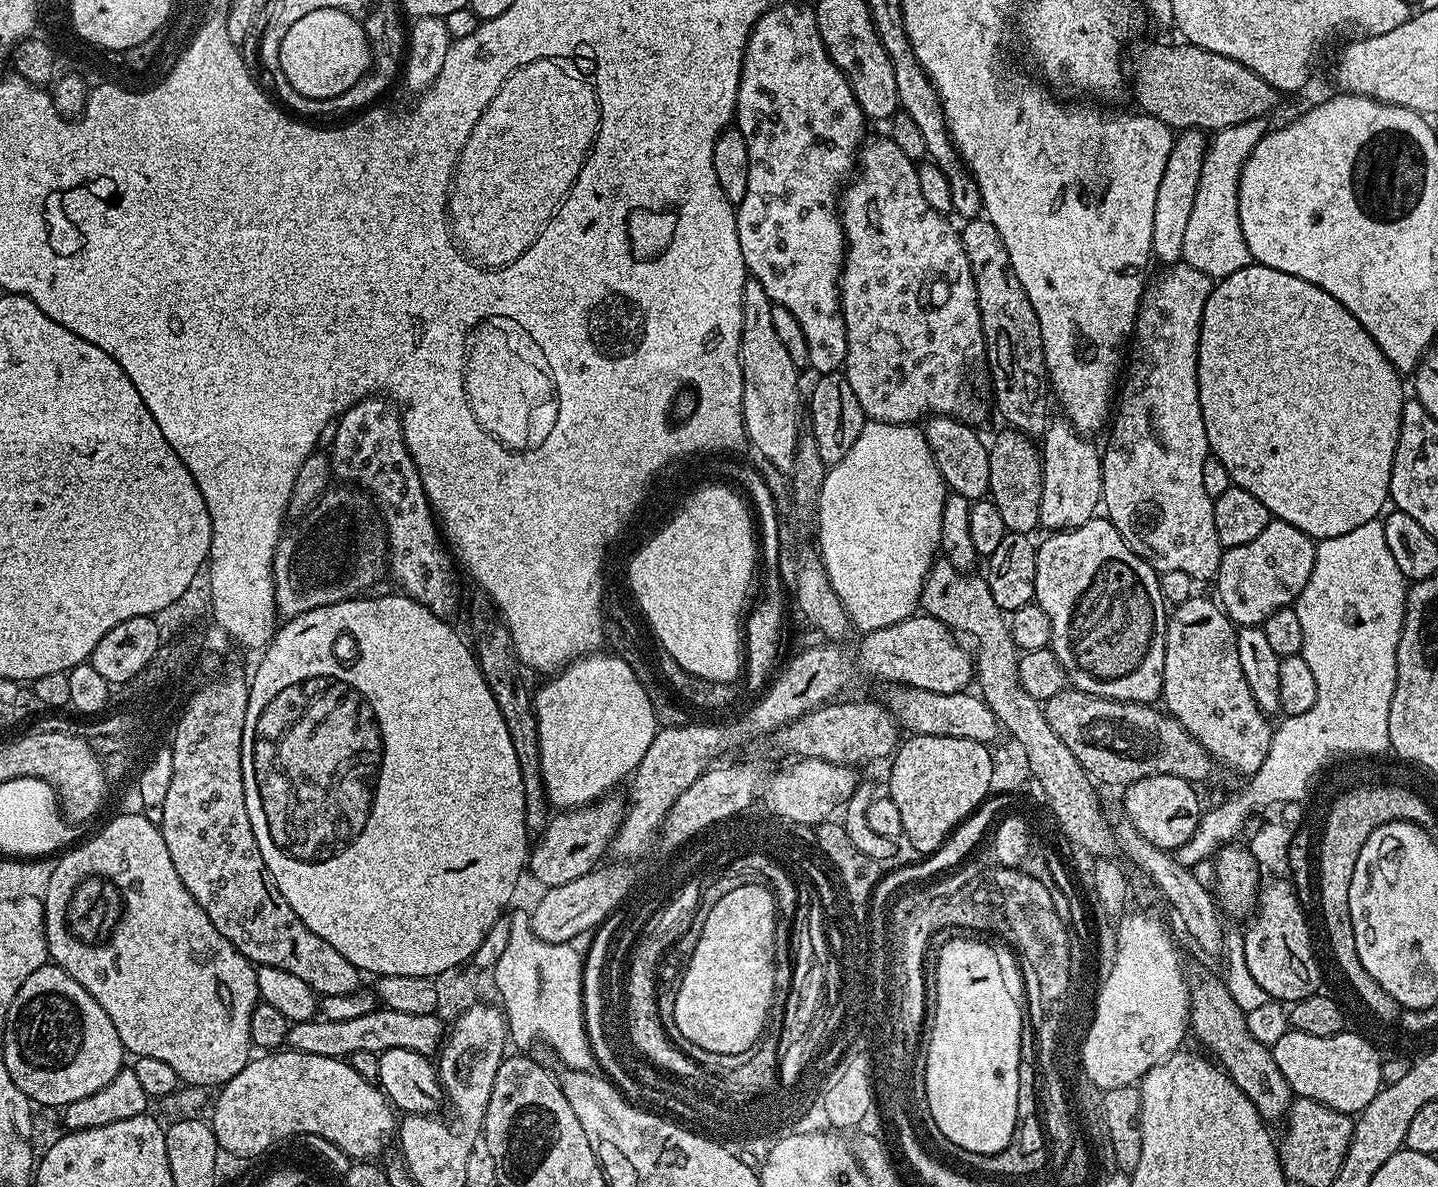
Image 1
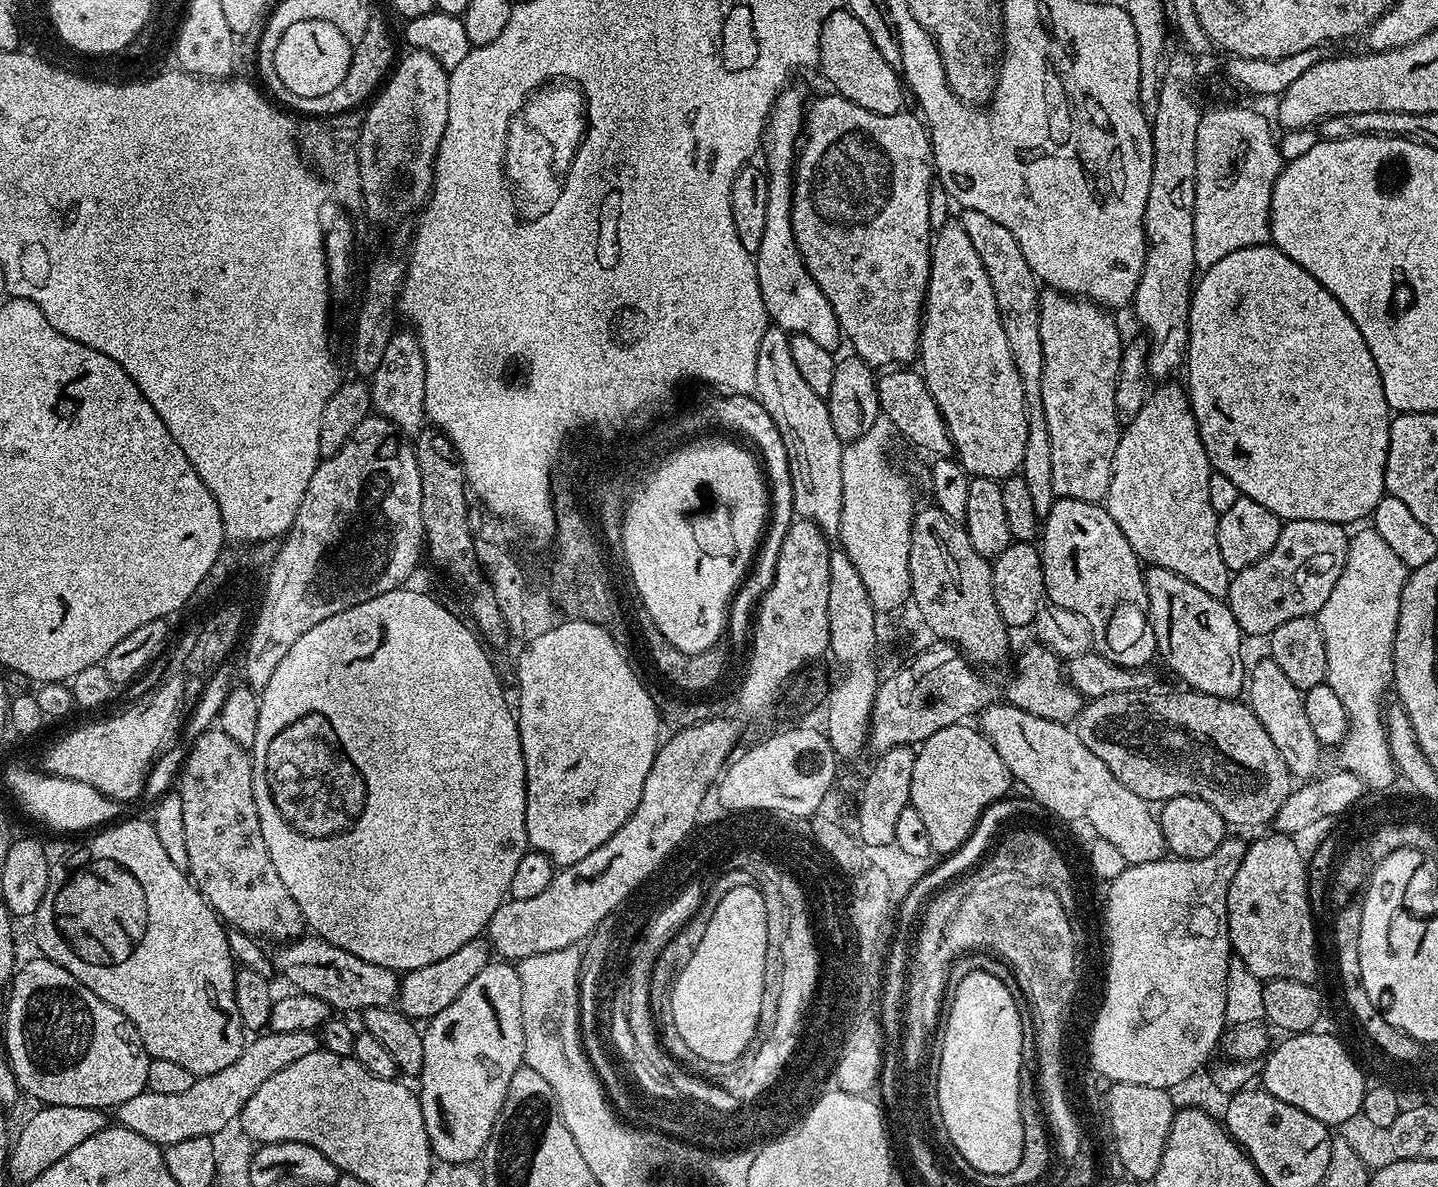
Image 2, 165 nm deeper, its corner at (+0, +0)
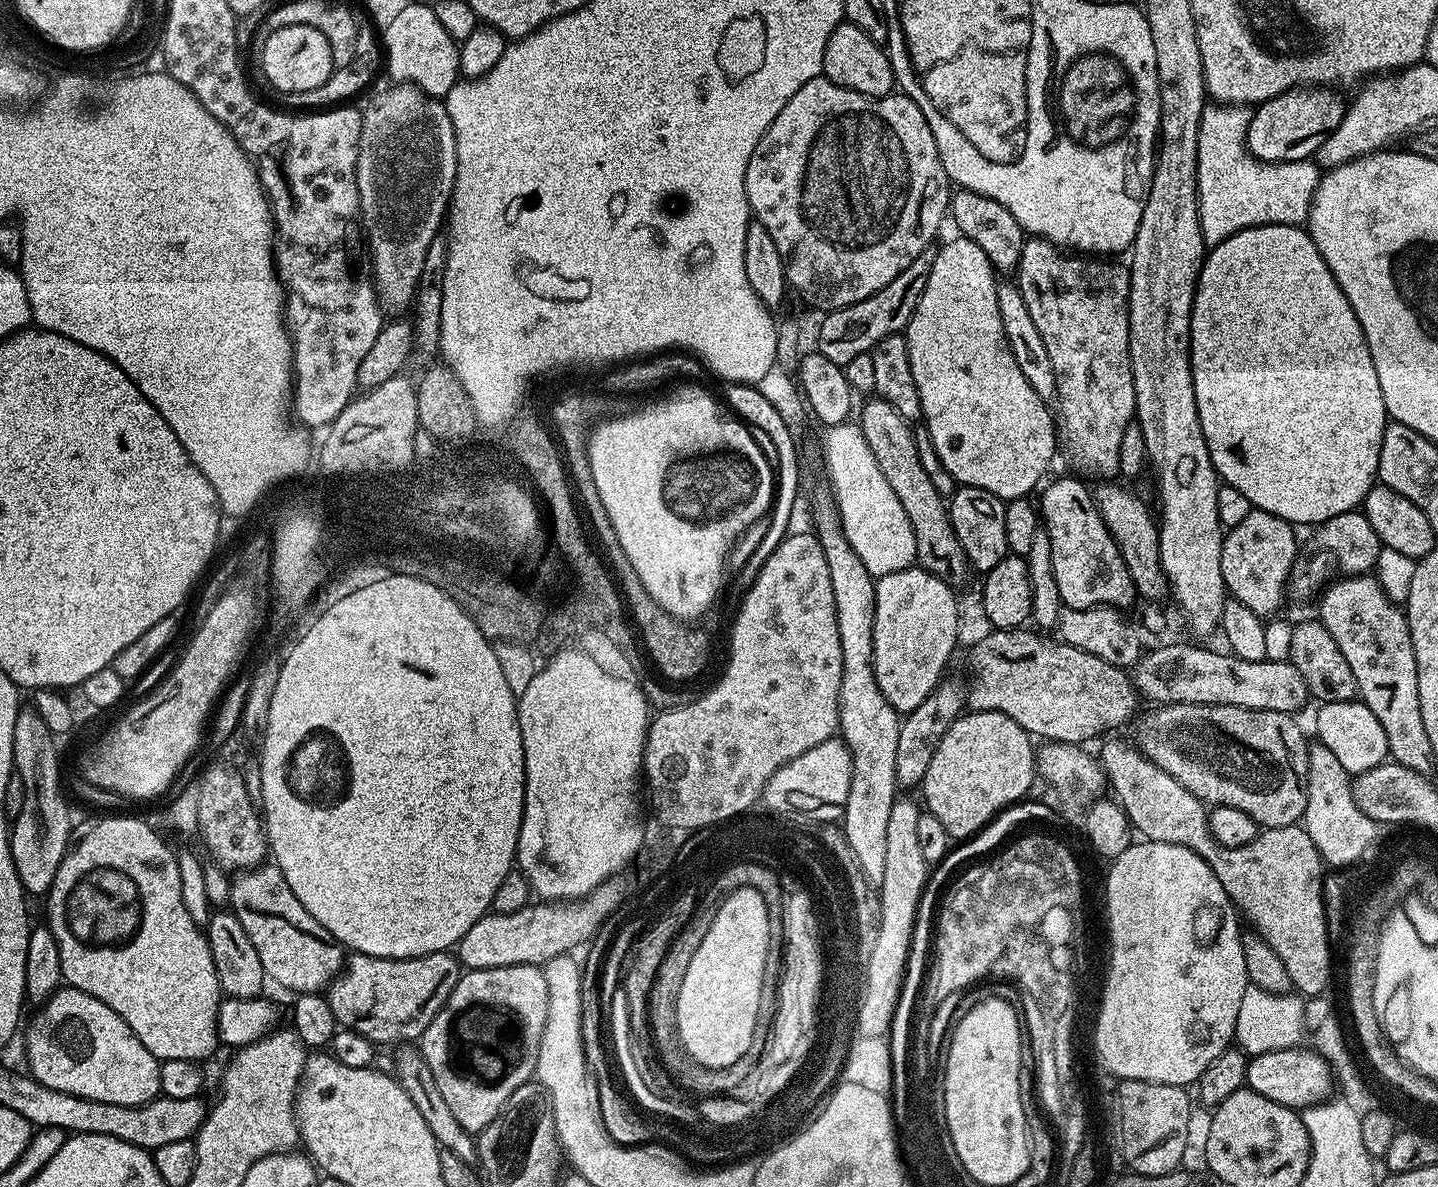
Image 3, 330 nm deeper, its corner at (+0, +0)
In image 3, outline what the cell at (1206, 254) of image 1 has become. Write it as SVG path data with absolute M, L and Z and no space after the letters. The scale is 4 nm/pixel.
M1205 103L1202 122L1198 126L1198 166L1196 167L1196 195L1200 197L1200 225L1205 245L1221 244L1238 230L1263 224L1299 224L1308 219L1312 199L1320 185L1321 169L1311 159L1282 160L1271 164L1260 160L1248 150L1248 127L1253 109L1239 104Z

